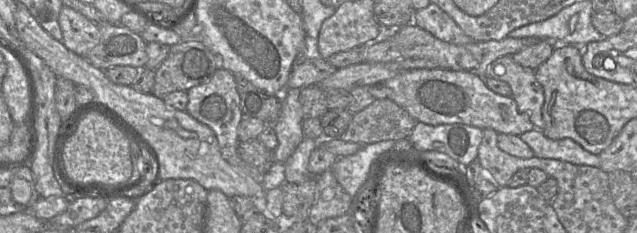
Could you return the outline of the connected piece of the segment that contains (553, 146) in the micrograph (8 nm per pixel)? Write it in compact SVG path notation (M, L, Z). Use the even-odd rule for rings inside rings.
M536 128L519 135L519 137L531 148L534 156L538 158L555 159L574 165L600 166L598 155L586 151L570 138L553 140Z

